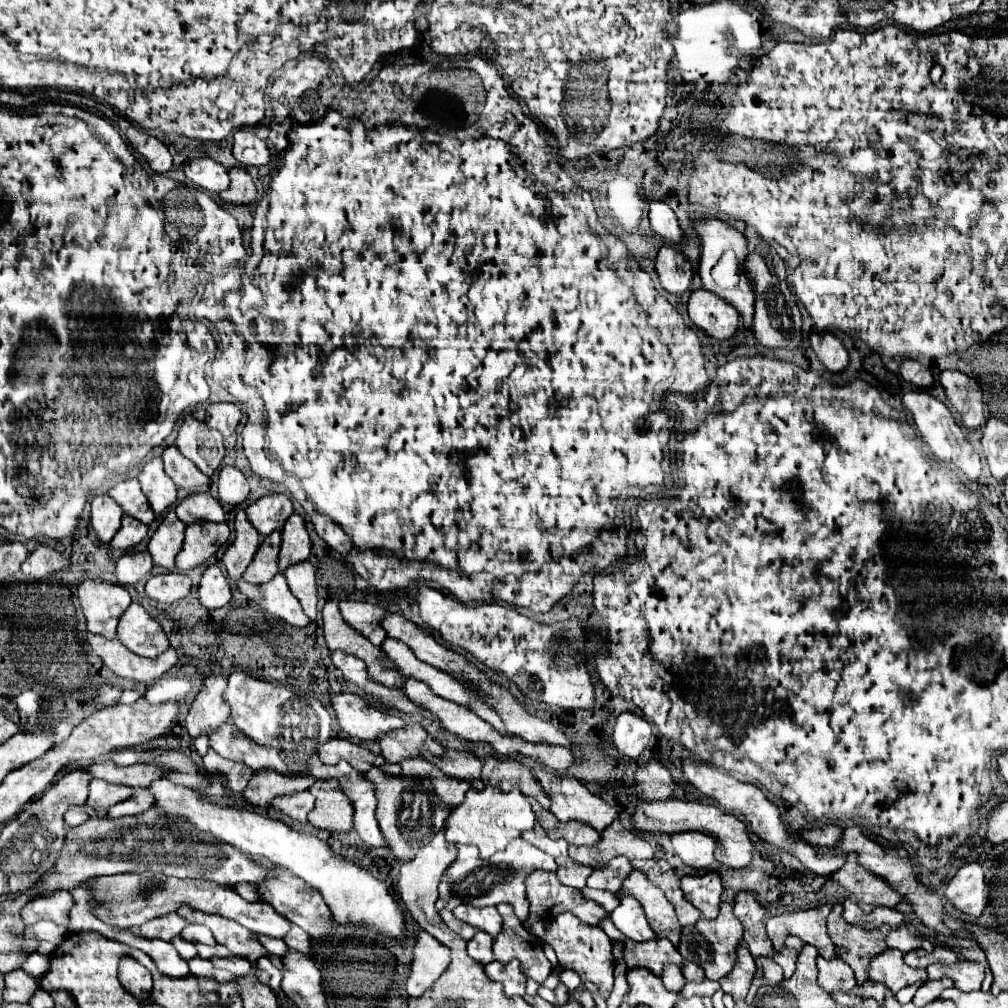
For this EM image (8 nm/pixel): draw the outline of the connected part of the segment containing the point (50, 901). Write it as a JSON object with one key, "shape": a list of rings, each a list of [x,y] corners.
{"shape":[[[54,891],[50,897],[38,897],[32,899],[20,913],[26,923],[36,923],[36,921],[54,921],[56,925],[68,927],[70,923],[70,909],[74,907],[72,895],[68,891]]]}

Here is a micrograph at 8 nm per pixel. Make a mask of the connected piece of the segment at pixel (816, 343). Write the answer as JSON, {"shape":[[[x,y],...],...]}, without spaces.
{"shape":[[[812,333],[810,335],[812,349],[816,351],[818,359],[824,363],[824,367],[832,373],[838,373],[846,369],[848,365],[848,353],[842,345],[842,341],[834,333]]]}

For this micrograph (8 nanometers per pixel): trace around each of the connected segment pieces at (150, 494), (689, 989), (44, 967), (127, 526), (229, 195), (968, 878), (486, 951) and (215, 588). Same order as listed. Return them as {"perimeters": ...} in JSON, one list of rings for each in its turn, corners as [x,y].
{"perimeters":[[[[160,457],[152,459],[144,465],[144,469],[138,475],[138,481],[156,515],[162,513],[166,507],[170,507],[176,501],[176,485],[164,473]]],[[[702,979],[702,981],[686,981],[682,991],[678,991],[680,997],[692,997],[692,995],[700,995],[700,997],[712,997],[716,991],[720,989],[718,981],[710,981],[710,979]]],[[[38,951],[30,953],[28,959],[22,965],[22,969],[26,973],[30,973],[32,977],[36,977],[36,979],[40,979],[40,975],[44,975],[48,971],[48,967],[50,967],[50,957],[46,957],[46,955],[38,953]]],[[[124,515],[122,517],[122,527],[118,529],[118,533],[114,535],[114,539],[110,541],[110,545],[114,549],[122,549],[122,551],[128,551],[132,547],[136,547],[148,533],[148,527],[140,521],[136,521],[134,517],[130,515]]],[[[232,167],[228,175],[230,175],[230,187],[220,193],[220,199],[236,205],[252,203],[256,199],[256,185],[250,173],[244,167]]],[[[966,863],[960,867],[946,887],[946,897],[958,911],[980,917],[988,903],[988,887],[982,867],[978,863]]],[[[478,931],[472,937],[472,941],[468,941],[466,951],[468,951],[468,955],[472,959],[476,959],[482,965],[494,961],[494,955],[492,955],[492,937],[488,933],[484,933],[484,931]]],[[[210,565],[204,573],[202,573],[202,581],[198,585],[198,597],[200,603],[206,609],[218,609],[224,607],[230,601],[230,585],[226,581],[226,577],[222,575],[220,567]]]]}

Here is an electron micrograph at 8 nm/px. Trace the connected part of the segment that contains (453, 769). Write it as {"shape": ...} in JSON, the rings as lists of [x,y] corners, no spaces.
{"shape":[[[426,751],[422,755],[424,755],[424,759],[428,759],[430,763],[434,763],[446,775],[462,779],[462,781],[468,781],[476,791],[482,791],[486,787],[484,781],[482,781],[482,777],[480,777],[484,763],[478,757],[474,757],[472,753],[446,751],[444,757],[440,757],[440,759],[436,759],[434,755],[428,755]]]}

